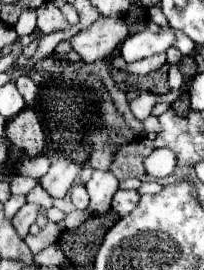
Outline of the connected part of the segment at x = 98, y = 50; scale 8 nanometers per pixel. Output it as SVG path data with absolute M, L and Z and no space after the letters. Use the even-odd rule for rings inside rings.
M100 18L70 38L84 62L106 60L128 38L128 26L120 18Z

